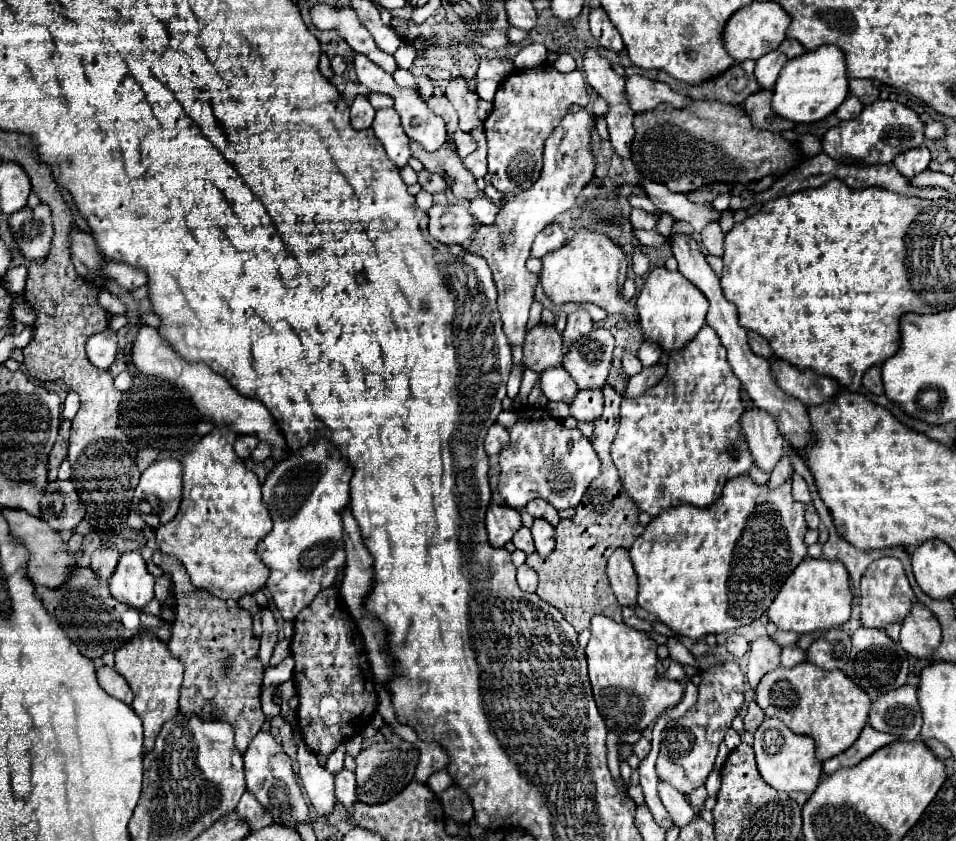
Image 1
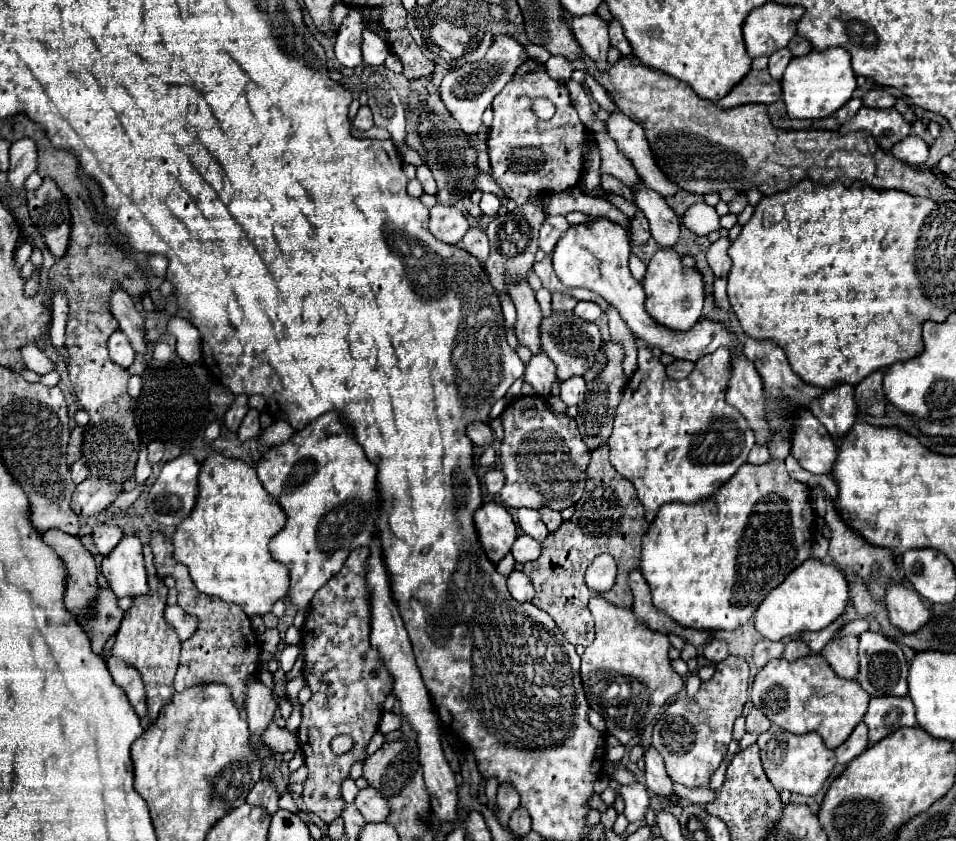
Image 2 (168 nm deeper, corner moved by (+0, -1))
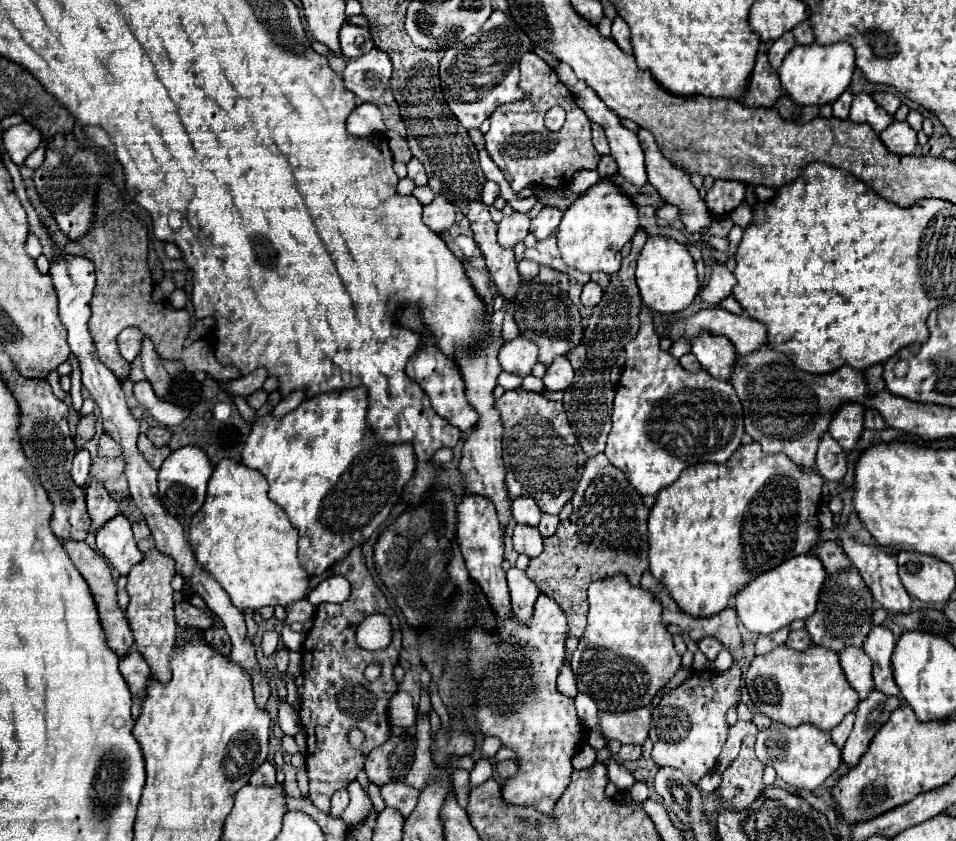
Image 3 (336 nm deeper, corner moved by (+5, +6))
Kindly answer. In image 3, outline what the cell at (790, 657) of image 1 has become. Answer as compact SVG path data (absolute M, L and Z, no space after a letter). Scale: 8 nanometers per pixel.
M805 628L803 630L795 630L795 632L789 634L785 646L793 648L793 650L807 650L811 646L811 636L809 636L809 632Z

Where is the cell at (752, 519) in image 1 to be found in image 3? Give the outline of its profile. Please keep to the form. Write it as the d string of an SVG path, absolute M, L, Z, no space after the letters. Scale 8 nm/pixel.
M751 442L751 444L741 444L731 460L727 460L727 464L695 464L691 468L685 468L679 476L679 480L675 480L675 484L671 484L671 488L663 488L663 492L657 494L657 502L651 508L649 514L649 570L653 572L653 576L663 582L671 596L675 598L675 602L679 604L679 608L691 616L713 616L717 612L721 612L723 608L729 606L731 598L735 596L735 592L739 592L749 580L753 580L755 576L759 576L761 572L771 570L773 566L799 556L799 554L807 554L813 546L817 546L821 542L821 526L817 520L817 508L821 504L821 488L823 488L823 478L815 472L815 470L805 470L799 468L793 460L789 460L783 454L765 454L759 444Z

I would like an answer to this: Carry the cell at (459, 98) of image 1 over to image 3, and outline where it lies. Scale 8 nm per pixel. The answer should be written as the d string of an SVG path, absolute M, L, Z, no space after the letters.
M495 10L477 34L449 48L439 66L441 90L451 112L465 130L479 128L497 106L523 98L519 90L519 60L531 48L529 36L501 10Z

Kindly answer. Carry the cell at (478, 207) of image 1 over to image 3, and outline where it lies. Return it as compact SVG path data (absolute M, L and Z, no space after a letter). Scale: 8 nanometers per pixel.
M485 182L485 186L483 186L483 202L487 206L491 206L497 196L499 196L499 186L495 182Z

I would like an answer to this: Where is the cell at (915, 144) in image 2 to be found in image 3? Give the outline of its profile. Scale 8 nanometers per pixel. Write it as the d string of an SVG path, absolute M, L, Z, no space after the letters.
M893 120L881 134L879 138L887 146L889 152L893 154L915 154L917 152L917 136L915 130L907 124L907 120L897 122Z

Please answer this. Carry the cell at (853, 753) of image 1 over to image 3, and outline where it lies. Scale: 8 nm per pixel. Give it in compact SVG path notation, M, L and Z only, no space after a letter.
M855 712L847 714L847 716L841 720L841 724L831 732L833 742L837 744L837 748L843 748L843 744L845 744L845 740L847 740L847 736L849 736L849 734L851 734L851 730L853 730L853 722L855 722Z

